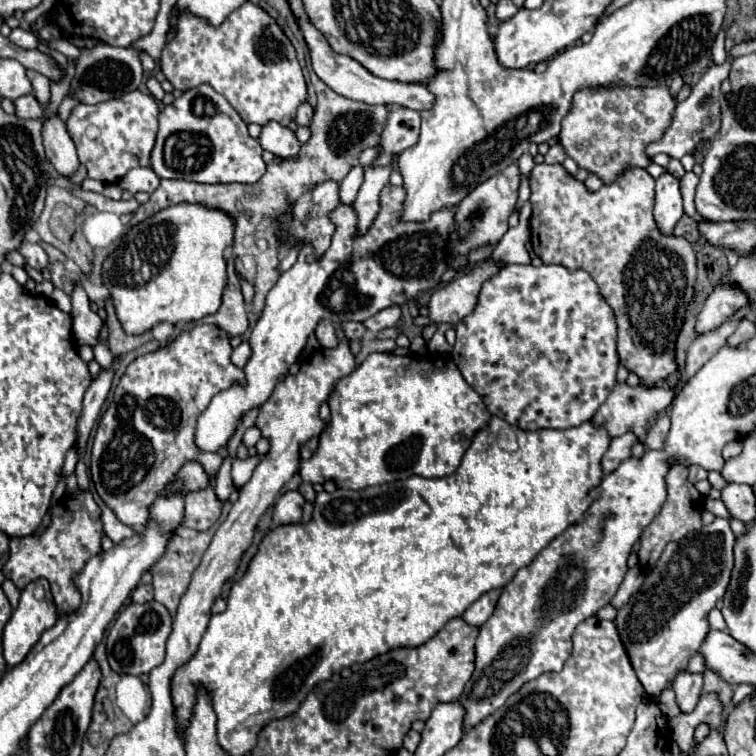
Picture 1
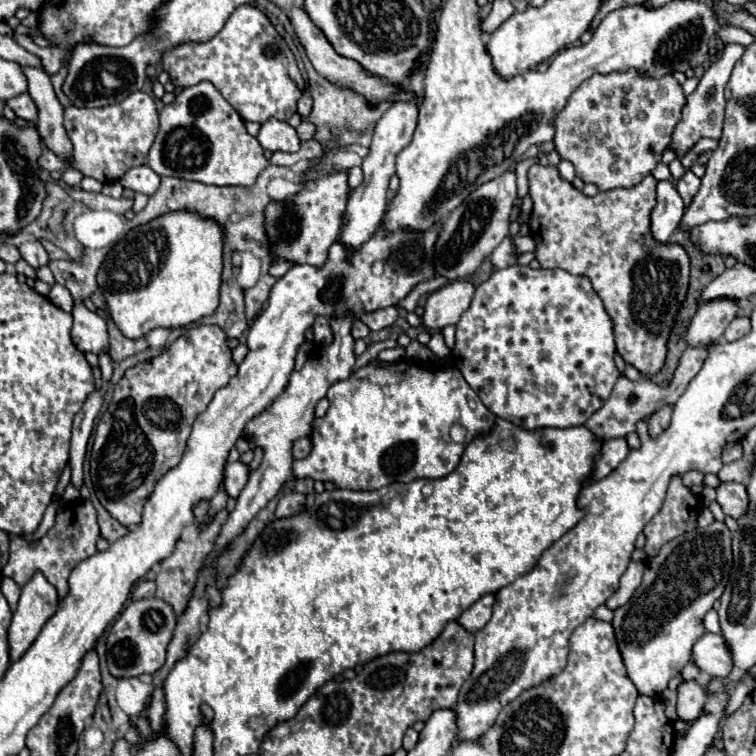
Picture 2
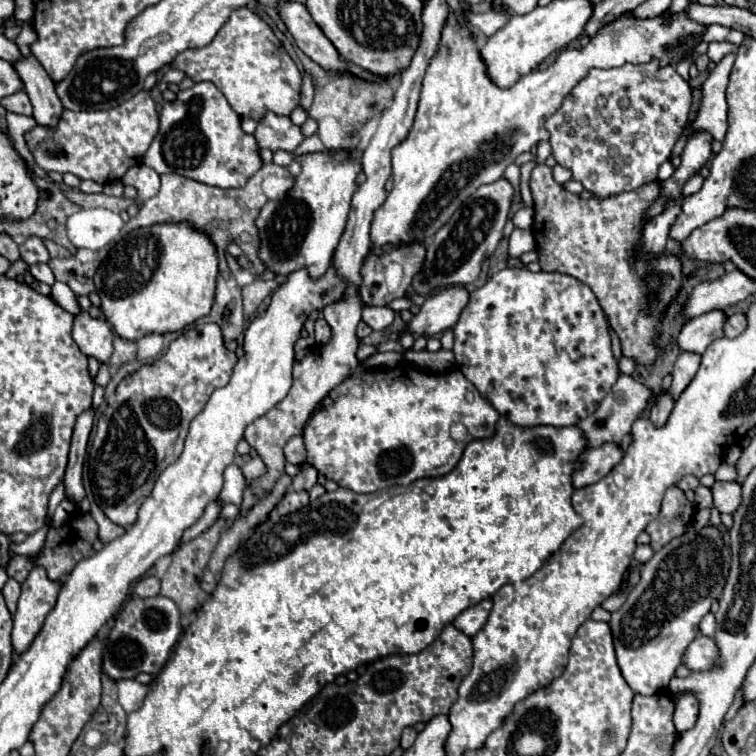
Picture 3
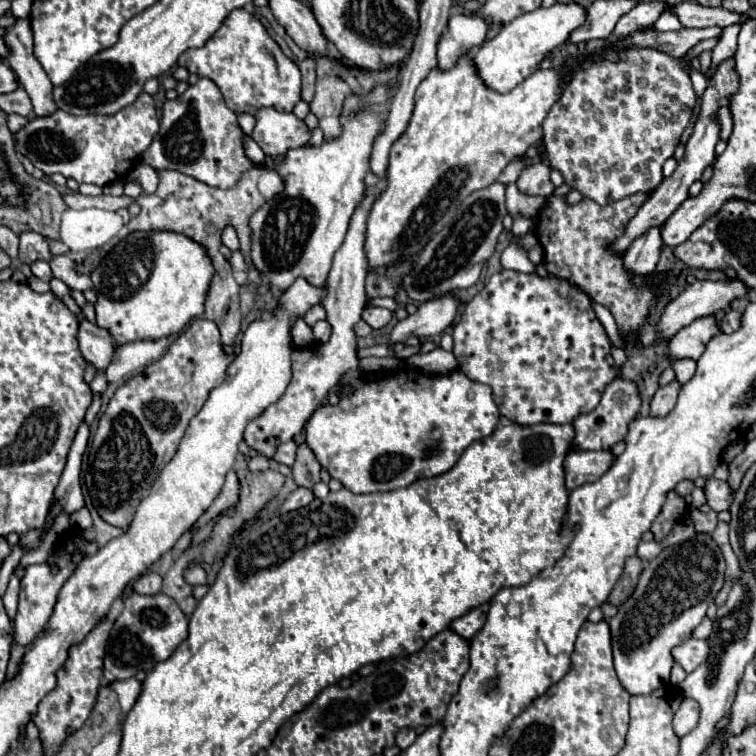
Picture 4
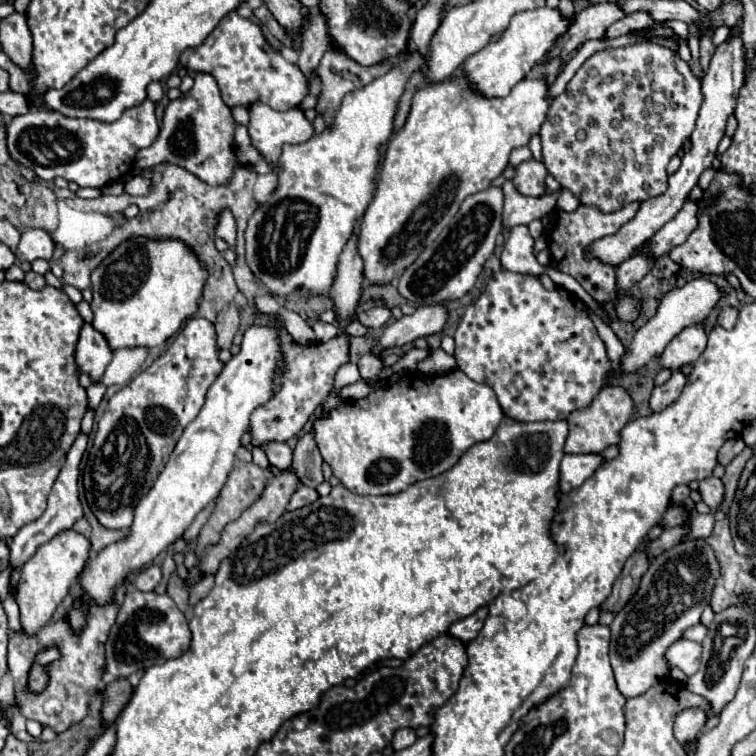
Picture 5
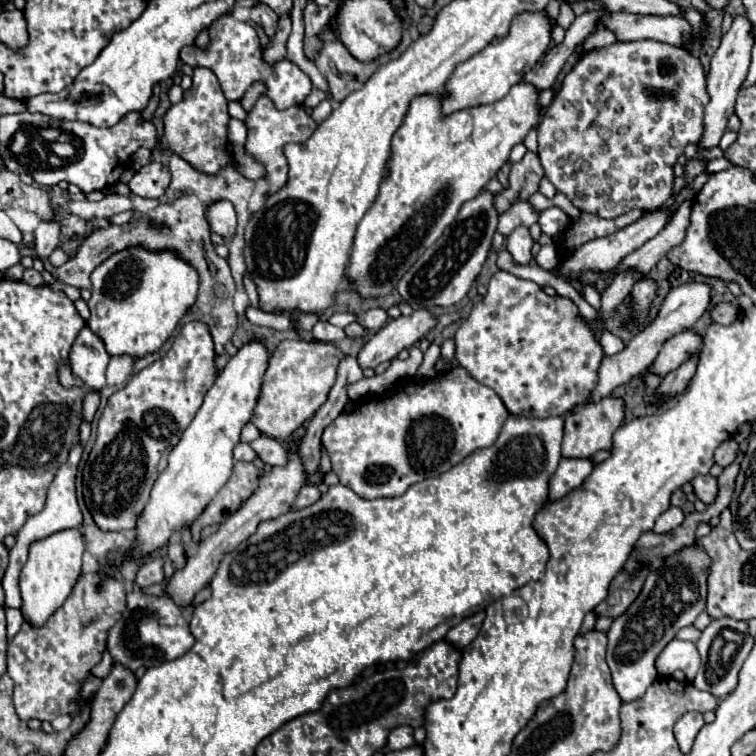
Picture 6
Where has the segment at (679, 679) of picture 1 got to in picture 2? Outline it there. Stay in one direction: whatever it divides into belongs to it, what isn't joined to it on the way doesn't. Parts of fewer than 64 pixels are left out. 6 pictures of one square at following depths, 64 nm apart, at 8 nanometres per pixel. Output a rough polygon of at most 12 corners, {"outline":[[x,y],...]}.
{"outline":[[696,680],[678,688],[678,720],[694,722],[706,694]]}

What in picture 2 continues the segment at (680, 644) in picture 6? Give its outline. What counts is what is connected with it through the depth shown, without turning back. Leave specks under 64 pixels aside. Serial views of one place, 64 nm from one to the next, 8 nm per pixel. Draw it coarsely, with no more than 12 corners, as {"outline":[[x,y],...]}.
{"outline":[[720,634],[692,646],[692,662],[708,676],[726,676],[732,654]]}

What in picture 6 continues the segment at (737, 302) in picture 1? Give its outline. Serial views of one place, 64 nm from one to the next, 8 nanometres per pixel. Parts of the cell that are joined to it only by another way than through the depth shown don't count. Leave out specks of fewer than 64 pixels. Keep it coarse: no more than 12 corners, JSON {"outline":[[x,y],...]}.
{"outline":[[684,330],[668,338],[650,366],[656,376],[700,352],[702,336]]}

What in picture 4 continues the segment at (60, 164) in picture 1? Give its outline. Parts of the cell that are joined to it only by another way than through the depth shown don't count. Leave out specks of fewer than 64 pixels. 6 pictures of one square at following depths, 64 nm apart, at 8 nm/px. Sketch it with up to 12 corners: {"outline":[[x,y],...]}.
{"outline":[[28,18],[6,28],[8,64],[34,114],[56,110],[52,82],[32,54]]}

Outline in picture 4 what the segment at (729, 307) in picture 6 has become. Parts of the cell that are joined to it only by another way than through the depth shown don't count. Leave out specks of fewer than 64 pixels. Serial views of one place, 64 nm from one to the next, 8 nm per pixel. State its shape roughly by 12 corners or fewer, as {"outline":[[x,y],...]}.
{"outline":[[728,310],[720,320],[722,332],[740,328],[740,312]]}

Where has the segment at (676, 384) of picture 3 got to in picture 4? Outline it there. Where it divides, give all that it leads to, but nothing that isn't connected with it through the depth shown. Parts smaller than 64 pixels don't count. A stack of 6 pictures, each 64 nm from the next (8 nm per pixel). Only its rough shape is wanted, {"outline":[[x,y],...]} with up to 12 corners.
{"outline":[[676,360],[674,372],[684,384],[694,376],[694,360]]}

